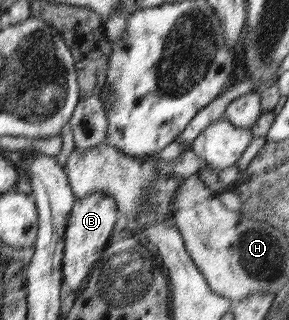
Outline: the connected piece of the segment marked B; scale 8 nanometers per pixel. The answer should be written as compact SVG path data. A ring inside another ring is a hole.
M101 191L79 198L75 208L71 209L70 224L67 227L67 248L64 249L64 285L68 299L72 299L70 293L84 283L88 271L102 258L117 219L117 203L111 194Z

